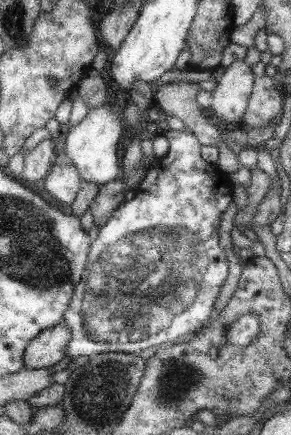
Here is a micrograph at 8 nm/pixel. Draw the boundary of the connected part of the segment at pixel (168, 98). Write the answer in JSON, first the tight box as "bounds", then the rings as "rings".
{"bounds":[153,82,222,146],"rings":[[[170,82],[160,84],[153,100],[158,102],[161,111],[183,121],[186,130],[196,135],[204,146],[216,146],[222,140],[219,127],[211,125],[202,114],[197,97],[200,92],[198,83]]]}

